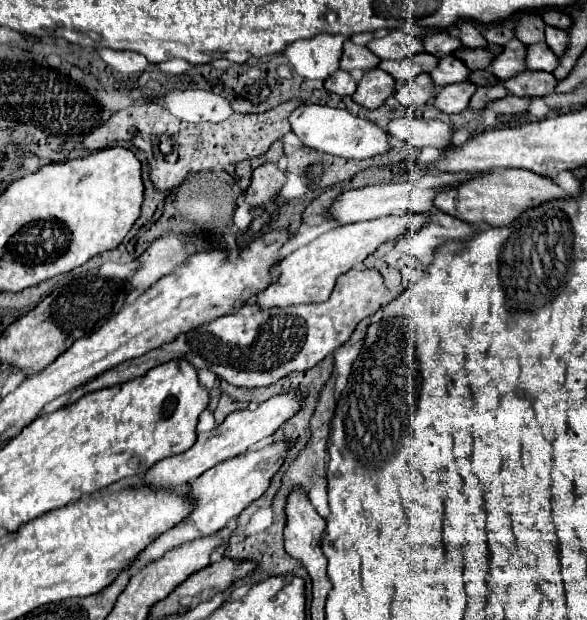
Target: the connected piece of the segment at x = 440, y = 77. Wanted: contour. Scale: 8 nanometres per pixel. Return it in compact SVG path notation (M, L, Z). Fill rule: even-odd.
M455 56L441 58L437 68L431 72L431 78L437 86L465 82L467 76L469 76L469 68L465 68L465 64L461 64L461 60L457 60Z

